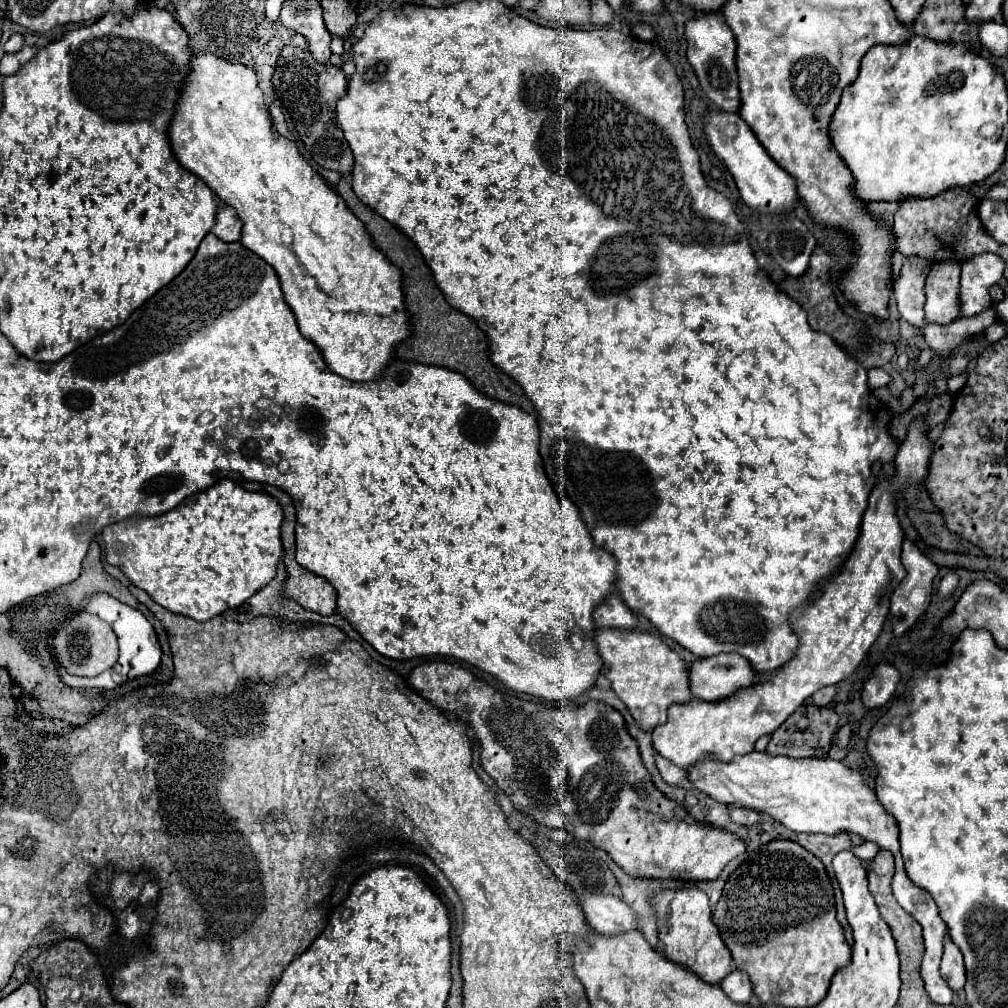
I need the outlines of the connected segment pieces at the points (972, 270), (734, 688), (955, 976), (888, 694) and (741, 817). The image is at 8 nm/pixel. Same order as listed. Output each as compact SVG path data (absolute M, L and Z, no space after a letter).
M981 253L971 259L961 261L961 281L959 281L959 313L961 317L971 317L981 313L991 305L989 287L997 285L1003 277L1005 263L1001 255Z
M735 653L713 655L689 667L691 691L703 701L721 701L755 685L755 671L747 659Z
M951 939L945 941L945 953L943 953L943 961L941 961L941 977L949 983L949 987L953 991L963 989L963 985L965 985L963 953Z
M881 663L875 675L863 687L863 703L869 709L883 707L896 694L901 676L892 664Z
M731 807L731 819L735 823L741 823L741 825L755 825L761 821L761 815L751 811L751 809L739 809L739 807Z

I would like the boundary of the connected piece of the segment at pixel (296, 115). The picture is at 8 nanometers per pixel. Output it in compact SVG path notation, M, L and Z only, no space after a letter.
M285 47L281 51L275 75L273 75L273 89L277 97L281 97L283 107L289 111L291 119L295 121L295 129L301 135L311 157L325 169L351 173L353 169L353 153L349 149L347 139L343 137L341 127L335 121L335 105L339 99L345 97L347 81L341 69L331 63L315 63L307 49Z

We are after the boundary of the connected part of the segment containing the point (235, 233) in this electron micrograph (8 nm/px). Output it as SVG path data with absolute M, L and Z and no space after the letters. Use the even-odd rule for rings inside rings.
M223 205L223 207L217 211L217 223L215 223L215 227L211 229L211 233L217 235L219 239L231 243L231 241L239 241L239 239L241 239L241 229L243 229L243 223L241 223L241 219L237 217L237 211L235 211L233 207Z

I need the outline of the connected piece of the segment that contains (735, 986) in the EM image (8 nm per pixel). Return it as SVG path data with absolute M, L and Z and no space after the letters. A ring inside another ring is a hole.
M735 969L731 971L731 975L727 975L727 979L723 979L723 983L719 985L727 997L735 1003L749 1003L751 995L753 995L753 987L751 981L747 979L747 975L743 975L743 971Z

